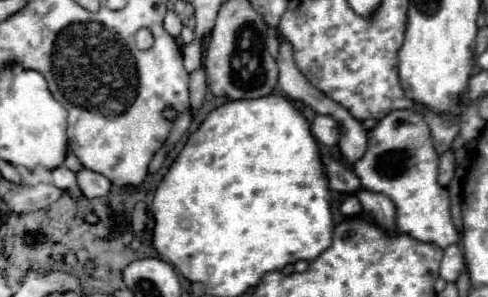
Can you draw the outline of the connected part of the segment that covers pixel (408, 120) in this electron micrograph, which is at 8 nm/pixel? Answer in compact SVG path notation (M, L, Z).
M391 111L385 115L371 131L369 131L369 147L359 159L359 163L353 163L353 171L359 177L361 185L369 191L377 191L387 195L395 207L397 207L397 229L401 233L411 235L413 239L433 243L441 249L459 243L459 231L455 229L449 213L449 193L447 189L437 181L439 175L439 153L435 151L429 127L425 119L415 111Z

